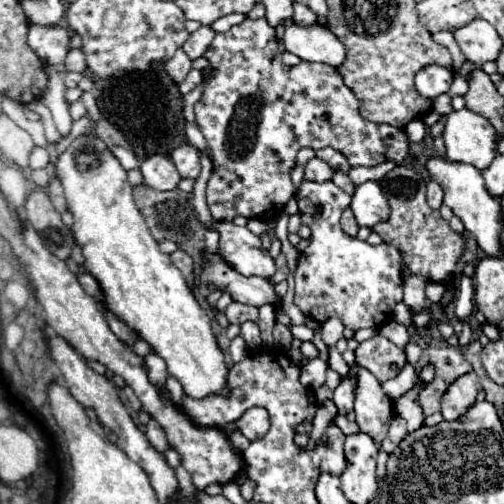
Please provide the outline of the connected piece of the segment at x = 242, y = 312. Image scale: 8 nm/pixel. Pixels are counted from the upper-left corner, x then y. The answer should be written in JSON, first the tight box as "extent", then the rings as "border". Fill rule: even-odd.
{"extent":[224,302,258,324],"border":[[[232,302],[224,310],[224,314],[226,314],[230,324],[242,324],[246,320],[252,320],[252,322],[258,320],[258,308],[256,306],[246,306],[246,304],[240,304],[240,302]]]}

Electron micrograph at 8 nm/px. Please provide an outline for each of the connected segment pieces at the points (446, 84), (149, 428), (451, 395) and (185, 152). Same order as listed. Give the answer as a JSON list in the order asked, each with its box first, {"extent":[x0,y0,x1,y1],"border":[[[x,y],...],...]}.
[{"extent":[416,64,452,100],"border":[[[436,64],[426,66],[416,74],[416,88],[422,98],[436,100],[440,94],[450,90],[450,84],[452,84],[450,70]]]},{"extent":[146,420,170,452],"border":[[[150,420],[150,422],[146,424],[146,438],[150,440],[150,444],[152,444],[158,452],[164,452],[164,450],[170,448],[170,444],[168,444],[168,440],[166,440],[166,434],[164,434],[162,426],[160,426],[156,420]]]},{"extent":[440,372,478,422],"border":[[[476,372],[462,374],[462,378],[456,378],[450,384],[450,390],[446,390],[446,394],[442,394],[440,414],[444,416],[444,420],[452,422],[452,420],[460,418],[460,414],[464,414],[466,408],[476,402],[476,394],[478,394]]]},{"extent":[170,144,200,178],"border":[[[182,144],[178,148],[172,150],[170,160],[174,162],[174,166],[178,168],[182,178],[198,178],[200,174],[200,156],[198,150],[190,144]]]}]

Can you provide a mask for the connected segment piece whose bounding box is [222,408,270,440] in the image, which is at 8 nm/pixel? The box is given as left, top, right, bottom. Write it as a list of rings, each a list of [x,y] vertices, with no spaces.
[[[250,408],[240,420],[236,420],[236,422],[232,422],[228,426],[222,426],[222,430],[226,430],[226,432],[232,432],[234,428],[238,428],[248,440],[258,440],[270,428],[268,412],[262,410],[262,408]]]

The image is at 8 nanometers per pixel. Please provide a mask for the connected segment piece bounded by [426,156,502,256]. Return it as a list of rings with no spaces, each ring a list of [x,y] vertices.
[[[432,156],[426,160],[426,168],[432,180],[436,180],[444,190],[444,204],[452,210],[454,216],[458,216],[466,230],[470,230],[476,236],[478,246],[488,256],[500,254],[500,232],[502,232],[502,212],[500,212],[500,198],[492,198],[486,192],[482,172],[470,164],[462,162],[450,162],[446,158]]]

